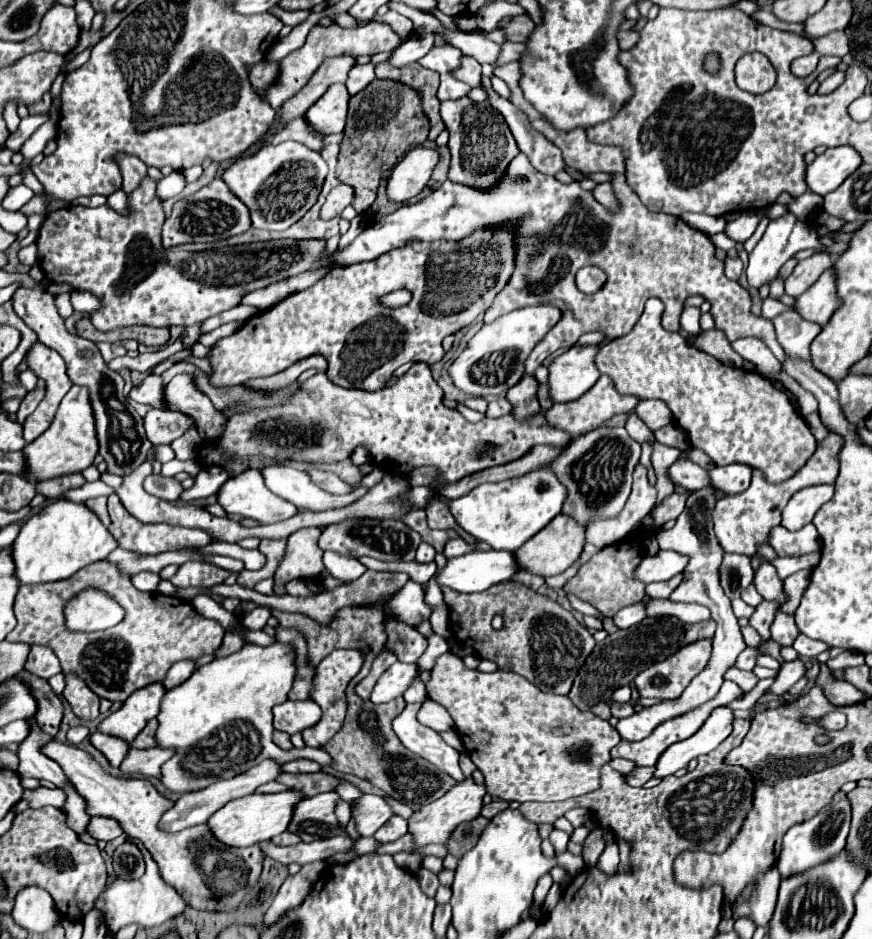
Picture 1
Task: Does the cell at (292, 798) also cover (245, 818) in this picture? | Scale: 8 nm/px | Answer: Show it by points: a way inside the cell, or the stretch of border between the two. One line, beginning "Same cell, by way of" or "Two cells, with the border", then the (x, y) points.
Same cell, by way of (268, 812)

